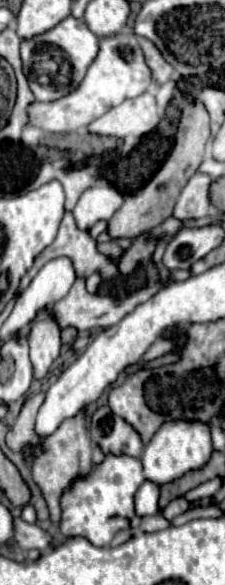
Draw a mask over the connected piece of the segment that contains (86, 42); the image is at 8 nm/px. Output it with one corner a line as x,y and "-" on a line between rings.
68,16
66,20
62,20
56,28
52,28
52,32
46,32
32,40
22,40
24,74
28,78
28,84
36,100
54,102
74,92
80,86
80,82
84,80
88,66
96,60
98,50
100,50
98,38
90,32
84,20
74,18
74,16

